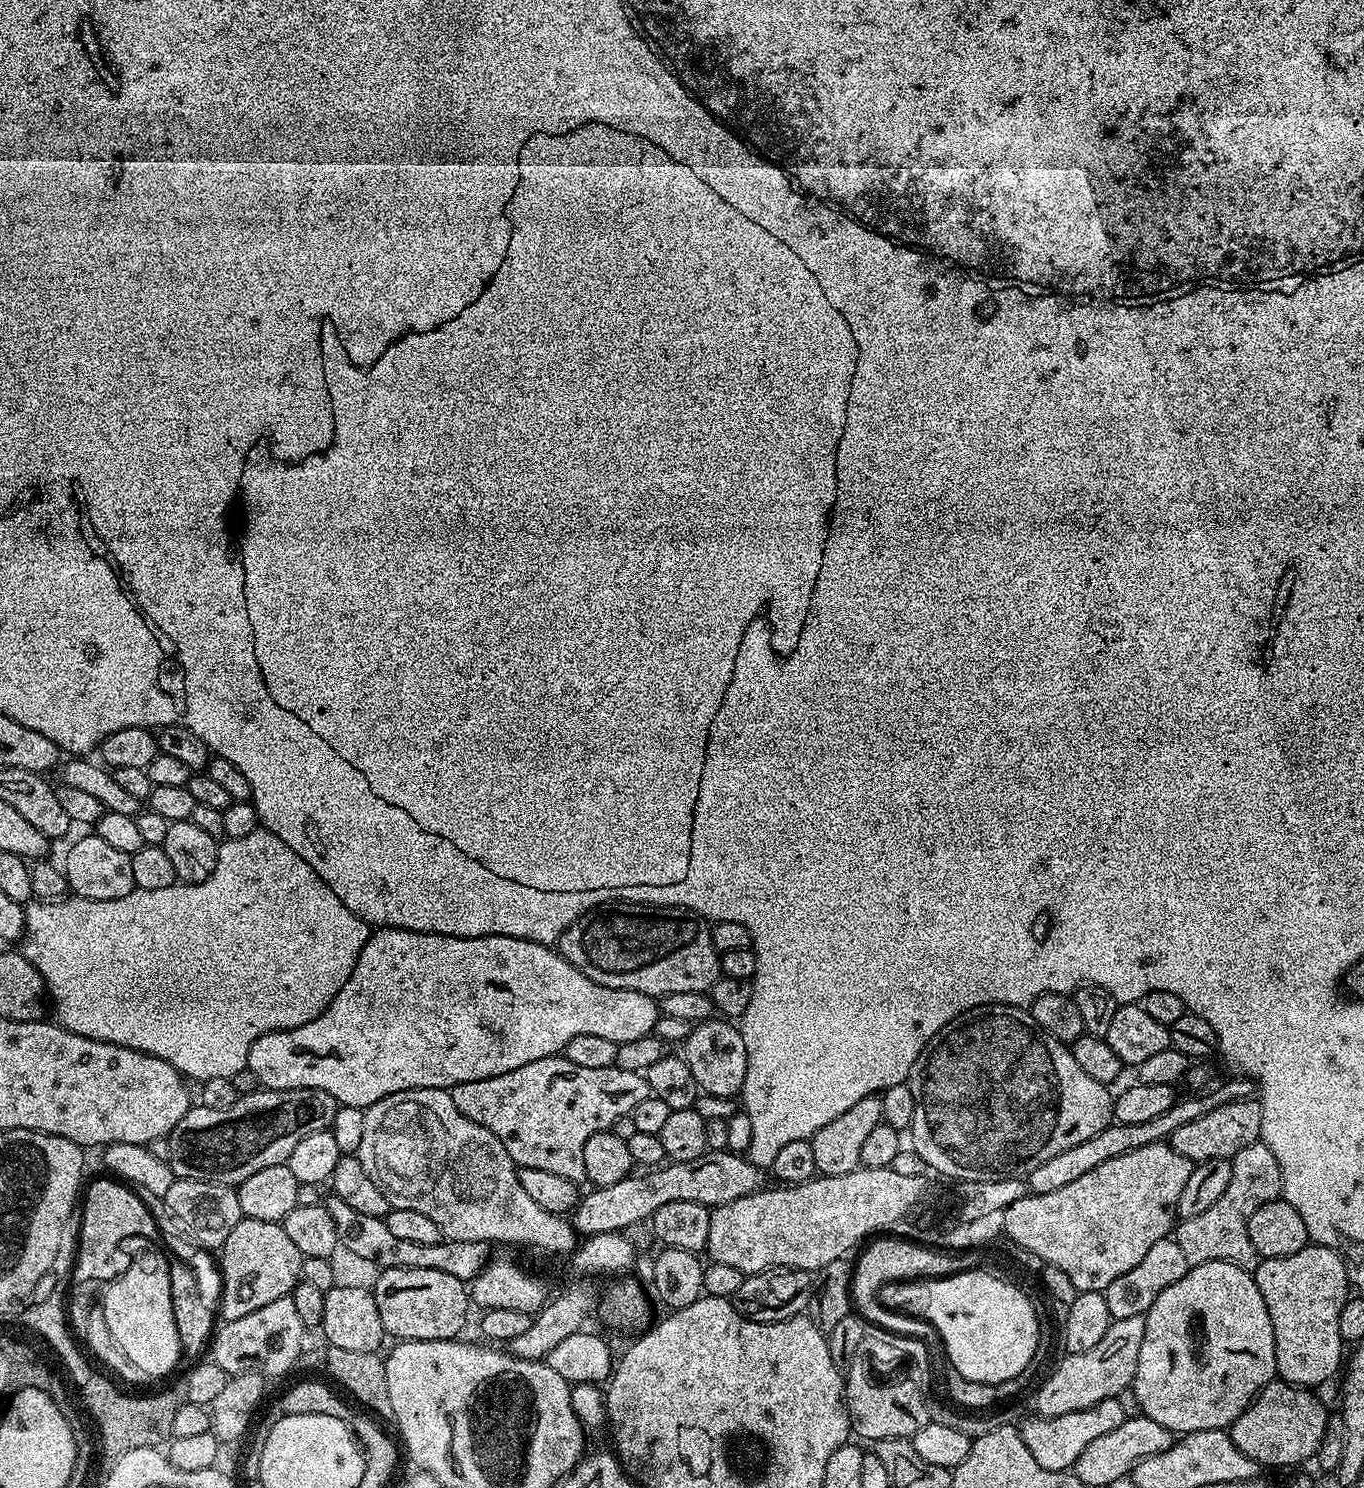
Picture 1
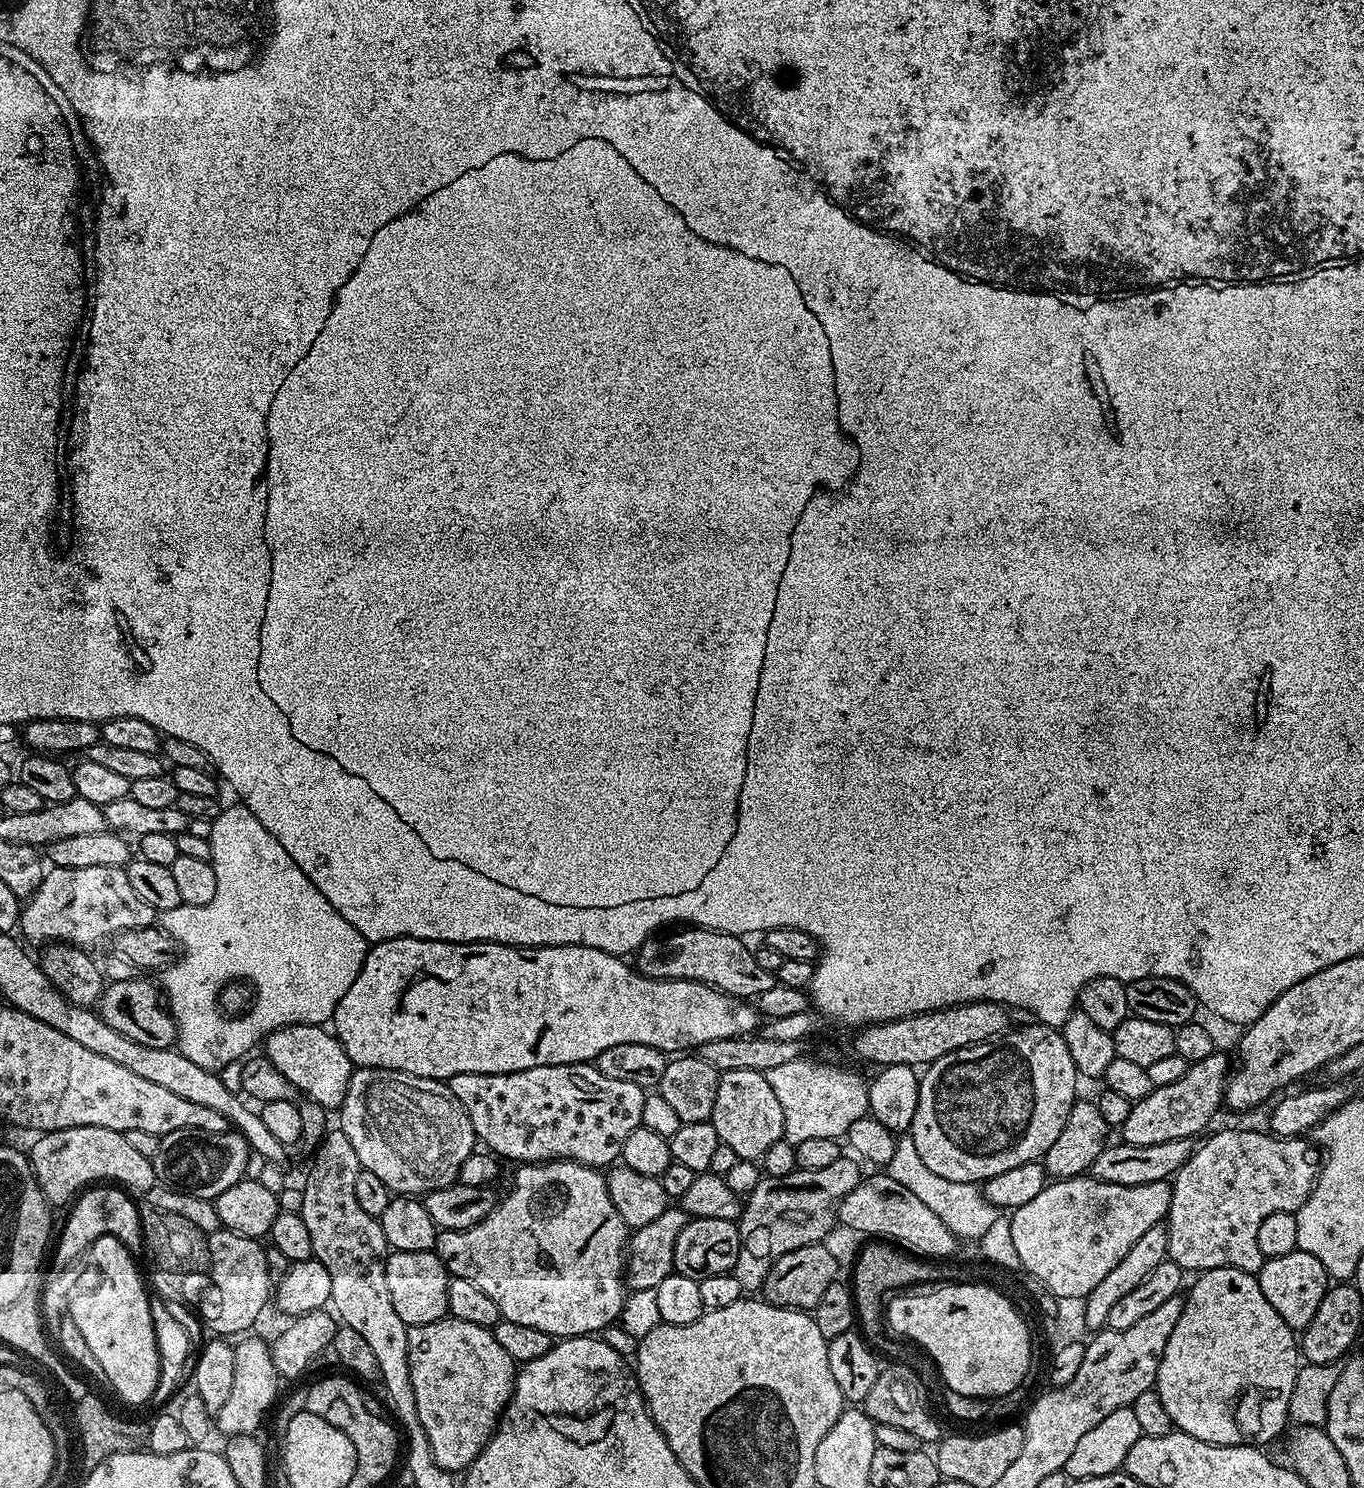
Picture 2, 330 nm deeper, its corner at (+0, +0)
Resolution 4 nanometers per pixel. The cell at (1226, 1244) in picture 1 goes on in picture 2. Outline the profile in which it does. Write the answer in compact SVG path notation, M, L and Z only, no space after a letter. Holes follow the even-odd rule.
M1228 1128L1225 1132L1216 1132L1201 1148L1199 1145L1193 1151L1192 1157L1176 1171L1175 1176L1171 1177L1172 1201L1166 1217L1168 1259L1173 1260L1178 1267L1192 1274L1206 1272L1210 1268L1237 1268L1243 1272L1259 1273L1260 1267L1263 1266L1265 1261L1263 1254L1258 1250L1258 1229L1261 1228L1262 1221L1265 1218L1270 1218L1270 1214L1278 1214L1279 1212L1291 1212L1294 1214L1304 1205L1306 1198L1310 1198L1312 1188L1316 1184L1318 1169L1322 1164L1321 1149L1311 1143L1308 1145L1307 1139L1304 1138L1285 1138L1269 1134L1267 1131L1264 1132L1251 1132L1248 1128Z

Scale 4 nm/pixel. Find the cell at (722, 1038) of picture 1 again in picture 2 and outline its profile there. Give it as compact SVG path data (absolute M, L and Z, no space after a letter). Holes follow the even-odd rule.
M736 1069L720 1073L718 1098L714 1098L714 1110L710 1123L718 1130L722 1144L730 1146L741 1160L759 1161L774 1146L784 1139L783 1112L777 1097L770 1090L763 1072L753 1069Z

